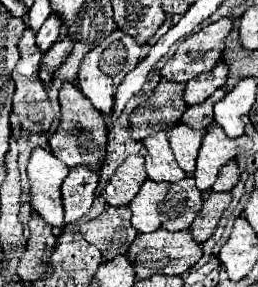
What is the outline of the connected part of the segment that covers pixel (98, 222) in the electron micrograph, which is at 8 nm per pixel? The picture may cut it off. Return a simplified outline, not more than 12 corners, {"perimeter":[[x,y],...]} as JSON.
{"perimeter":[[128,207],[106,211],[80,227],[104,261],[126,255],[138,231]]}

